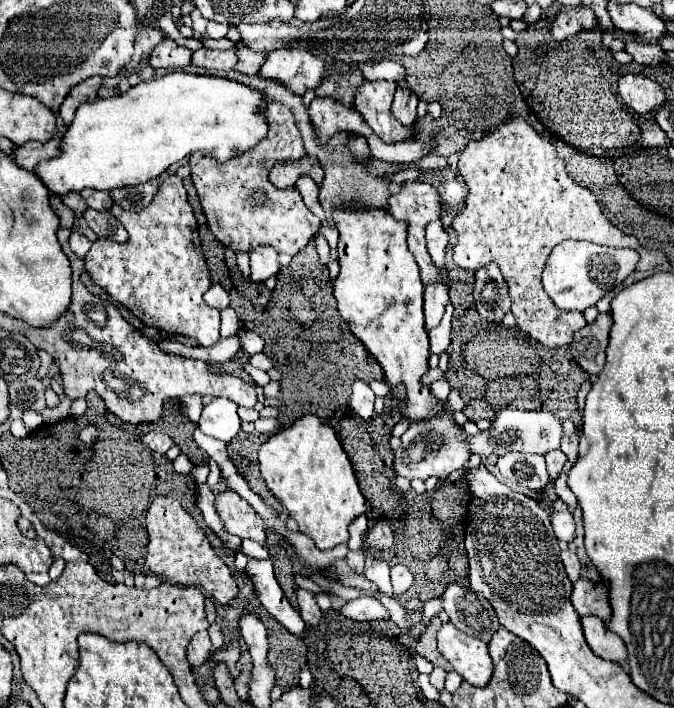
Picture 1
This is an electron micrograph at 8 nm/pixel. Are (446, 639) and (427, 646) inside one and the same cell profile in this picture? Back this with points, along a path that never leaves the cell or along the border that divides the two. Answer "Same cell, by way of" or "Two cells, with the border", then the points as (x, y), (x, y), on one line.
Two cells, with the border (442, 624), (436, 637), (437, 646), (439, 652), (452, 666), (452, 669)

